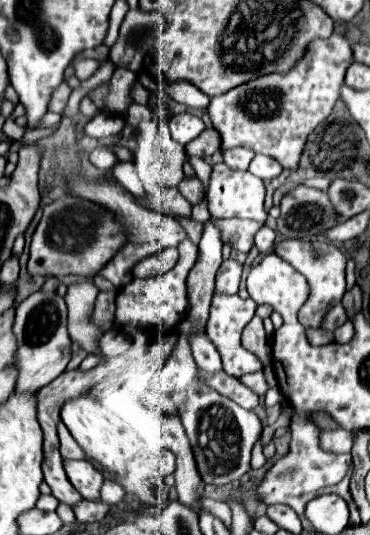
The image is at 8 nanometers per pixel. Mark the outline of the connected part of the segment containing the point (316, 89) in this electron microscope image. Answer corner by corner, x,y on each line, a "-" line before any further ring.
332,34
330,38
312,40
302,60
288,70
286,74
268,74
260,80
268,80
262,84
242,84
232,88
226,94
210,98
208,114
214,124
214,128
220,132
222,148
234,148
234,146
246,146
254,150
256,154
268,154
276,158
284,168
296,168
298,158
304,148
306,136
332,112
332,106
338,100
338,90
344,84
344,72
352,64
352,46
342,34

